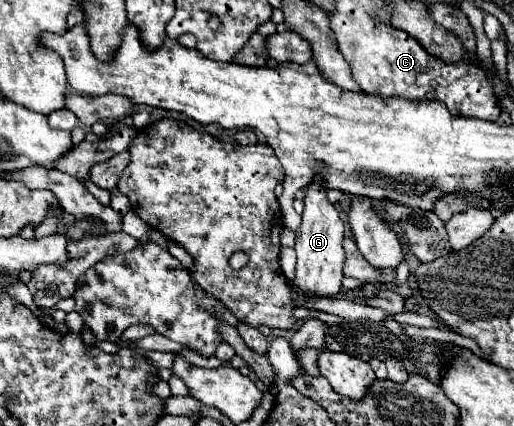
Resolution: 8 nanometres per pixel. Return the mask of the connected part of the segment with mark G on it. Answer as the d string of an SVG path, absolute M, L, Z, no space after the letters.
M313 179L313 183L307 187L303 203L305 203L303 223L297 229L297 241L295 241L297 271L293 283L297 283L297 287L301 287L301 291L305 293L333 297L341 291L343 263L345 263L345 251L343 251L345 225L335 205L327 199L327 187L323 185L321 179Z

